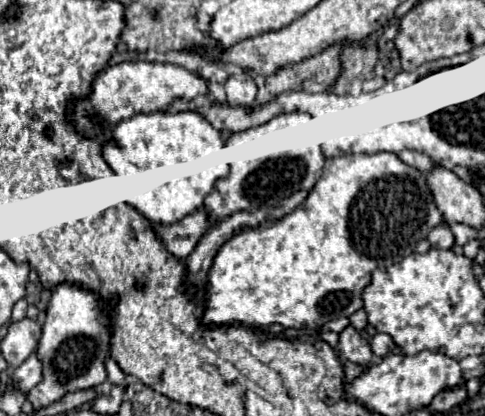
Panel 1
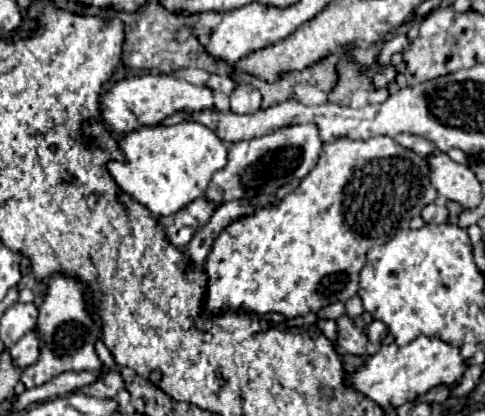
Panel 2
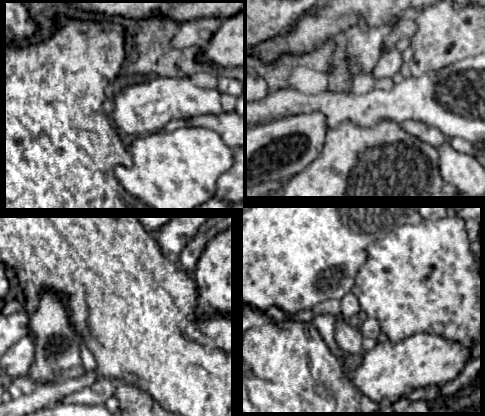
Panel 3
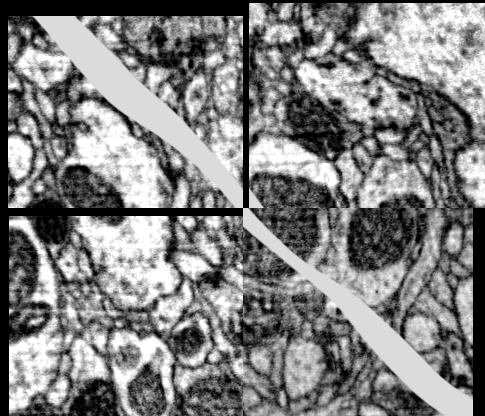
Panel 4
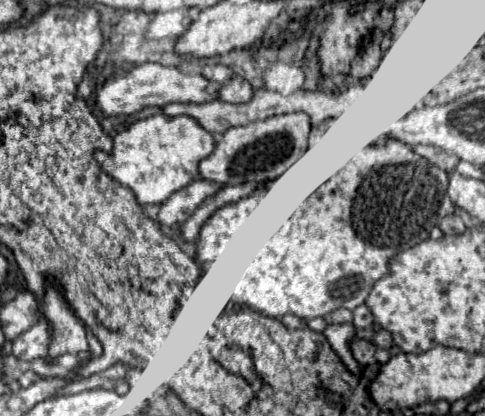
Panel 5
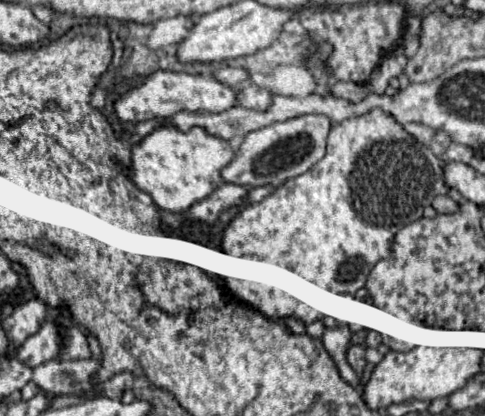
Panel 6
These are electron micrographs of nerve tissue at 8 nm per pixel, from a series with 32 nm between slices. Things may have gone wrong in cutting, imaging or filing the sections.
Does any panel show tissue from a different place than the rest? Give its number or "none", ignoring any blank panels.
4

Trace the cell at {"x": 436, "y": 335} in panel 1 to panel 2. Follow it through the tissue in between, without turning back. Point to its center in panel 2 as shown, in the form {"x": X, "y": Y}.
{"x": 426, "y": 283}

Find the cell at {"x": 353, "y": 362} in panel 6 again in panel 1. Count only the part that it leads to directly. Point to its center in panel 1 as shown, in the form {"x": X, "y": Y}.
{"x": 351, "y": 346}

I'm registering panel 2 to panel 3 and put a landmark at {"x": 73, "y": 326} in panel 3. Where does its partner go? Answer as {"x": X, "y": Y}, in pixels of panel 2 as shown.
{"x": 85, "y": 316}

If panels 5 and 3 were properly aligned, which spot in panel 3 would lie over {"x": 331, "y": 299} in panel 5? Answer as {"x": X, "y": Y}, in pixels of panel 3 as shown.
{"x": 320, "y": 289}

